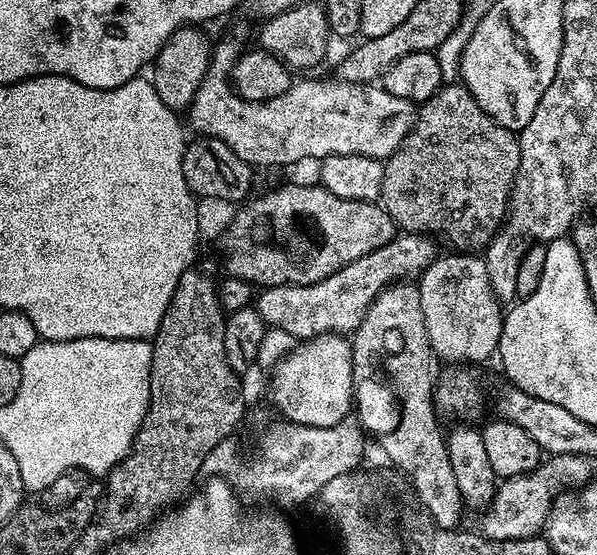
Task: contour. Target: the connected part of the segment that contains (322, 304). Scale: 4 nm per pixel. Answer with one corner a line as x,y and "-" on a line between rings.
399,233
388,244
352,260
352,264
341,266
332,276
307,286
268,286
257,295
256,309
258,315
266,321
267,327
288,332
296,340
316,338
322,334
349,335
360,324
366,310
387,286
401,283
403,280
414,280
422,275
436,257
433,237
424,234

